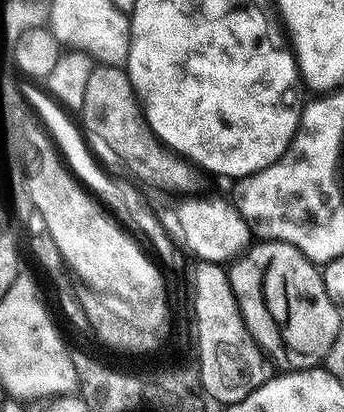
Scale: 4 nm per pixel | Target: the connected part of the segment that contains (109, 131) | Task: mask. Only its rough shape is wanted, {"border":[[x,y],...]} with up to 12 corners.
{"border":[[98,65],[100,139],[145,188],[203,192],[205,172],[150,129],[127,70]]}

